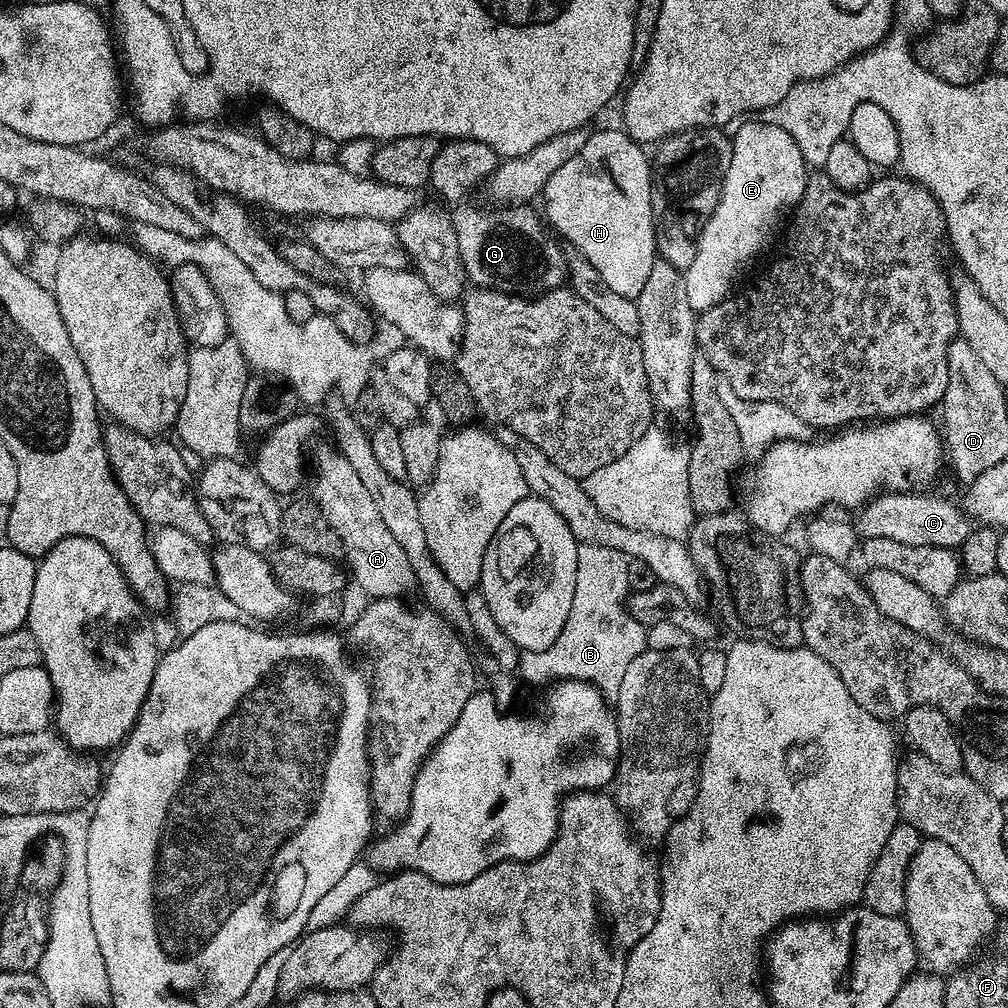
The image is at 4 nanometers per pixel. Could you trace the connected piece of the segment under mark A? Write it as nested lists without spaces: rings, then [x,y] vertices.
[[[335,447],[317,450],[316,481],[312,484],[310,496],[322,510],[326,522],[334,526],[338,538],[342,538],[351,579],[352,576],[356,579],[365,597],[377,600],[404,598],[408,591],[416,588],[416,575],[410,566],[410,558],[406,558],[406,550],[398,546],[394,534],[390,534],[390,526],[382,522],[378,506],[366,491],[366,485],[359,480],[354,466],[350,466],[350,462],[346,462],[346,458]]]

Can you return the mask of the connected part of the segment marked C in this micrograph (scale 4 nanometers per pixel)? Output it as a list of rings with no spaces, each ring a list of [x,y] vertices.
[[[913,490],[911,492],[884,492],[881,495],[875,497],[875,499],[869,501],[859,509],[858,515],[860,517],[854,520],[854,532],[861,541],[869,540],[870,538],[891,538],[893,542],[906,542],[906,546],[942,546],[943,548],[951,548],[953,550],[959,549],[962,542],[966,542],[966,538],[972,533],[974,524],[970,519],[967,512],[959,503],[956,504],[952,500],[947,500],[944,496],[924,496],[928,494],[921,494],[919,491]]]

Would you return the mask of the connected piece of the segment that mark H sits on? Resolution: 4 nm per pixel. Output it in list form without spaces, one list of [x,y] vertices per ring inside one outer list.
[[[604,128],[601,132],[589,134],[586,146],[582,146],[582,150],[578,150],[578,154],[574,154],[574,158],[570,158],[570,162],[563,164],[550,182],[546,182],[542,193],[543,215],[551,231],[557,237],[565,236],[572,243],[571,247],[582,253],[586,262],[602,274],[602,282],[606,282],[614,294],[626,294],[626,298],[635,300],[638,294],[642,294],[642,286],[646,286],[646,278],[658,259],[656,225],[652,223],[652,166],[649,153],[644,153],[647,151],[627,132],[616,128]]]

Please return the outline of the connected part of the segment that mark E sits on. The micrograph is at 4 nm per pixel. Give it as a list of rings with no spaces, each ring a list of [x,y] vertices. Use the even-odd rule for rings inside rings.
[[[763,118],[745,119],[742,130],[731,137],[731,142],[732,157],[720,201],[714,206],[714,214],[705,219],[696,239],[694,262],[683,269],[686,298],[698,314],[729,299],[728,291],[740,271],[771,242],[780,215],[800,203],[810,175],[798,142],[782,126],[767,124]]]

